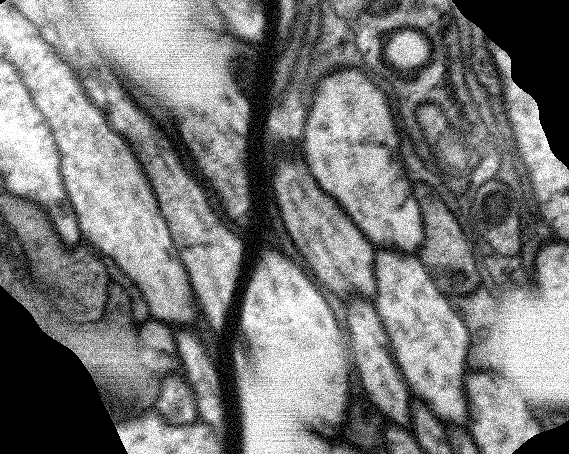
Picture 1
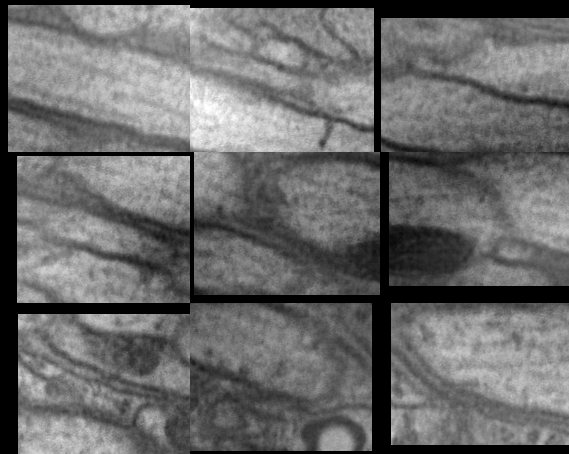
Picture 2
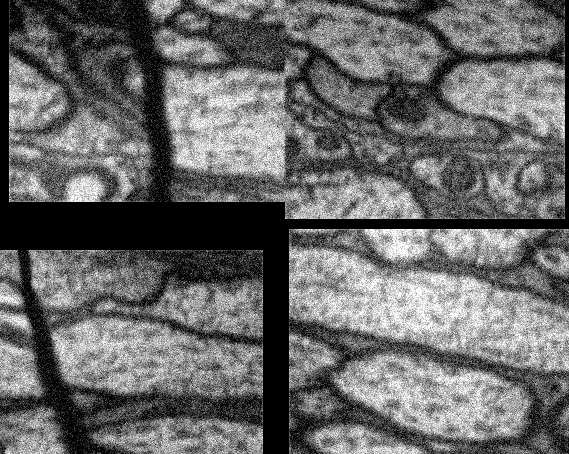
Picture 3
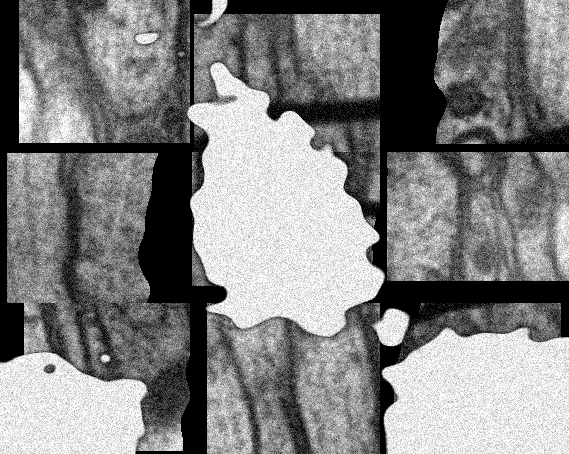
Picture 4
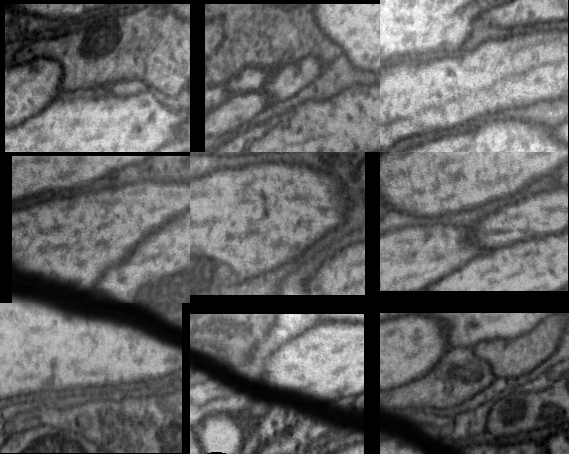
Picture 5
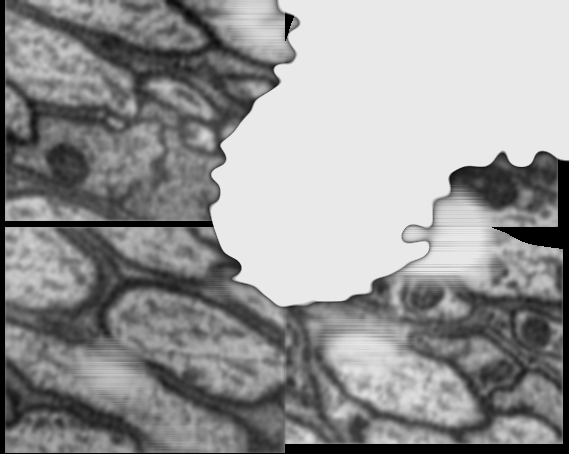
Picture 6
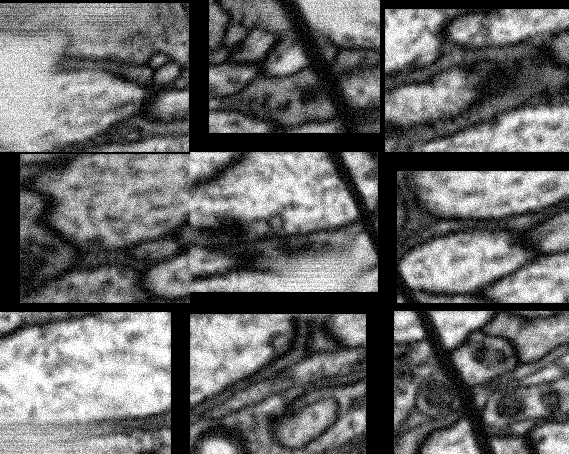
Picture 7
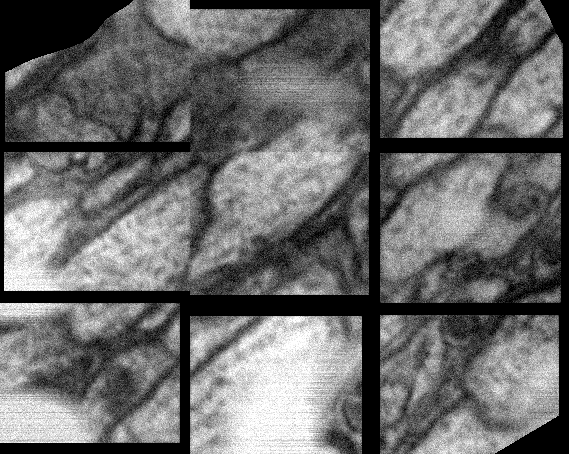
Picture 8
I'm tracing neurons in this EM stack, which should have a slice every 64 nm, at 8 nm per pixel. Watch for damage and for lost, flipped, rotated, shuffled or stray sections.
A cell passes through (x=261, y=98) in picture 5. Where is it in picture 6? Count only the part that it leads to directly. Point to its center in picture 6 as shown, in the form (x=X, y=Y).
(x=193, y=104)

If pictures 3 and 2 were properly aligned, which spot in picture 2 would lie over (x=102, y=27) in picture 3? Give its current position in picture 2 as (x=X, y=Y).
(x=357, y=277)

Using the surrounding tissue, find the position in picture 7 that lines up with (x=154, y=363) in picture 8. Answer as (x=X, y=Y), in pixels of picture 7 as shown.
(x=140, y=287)

